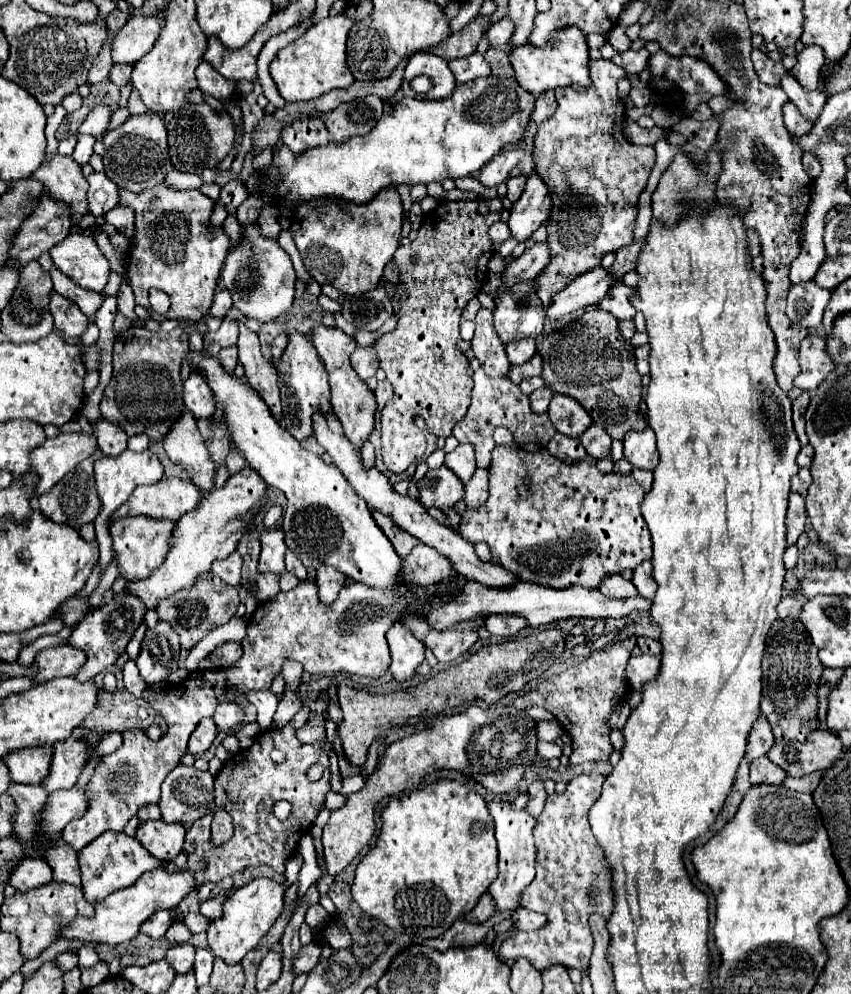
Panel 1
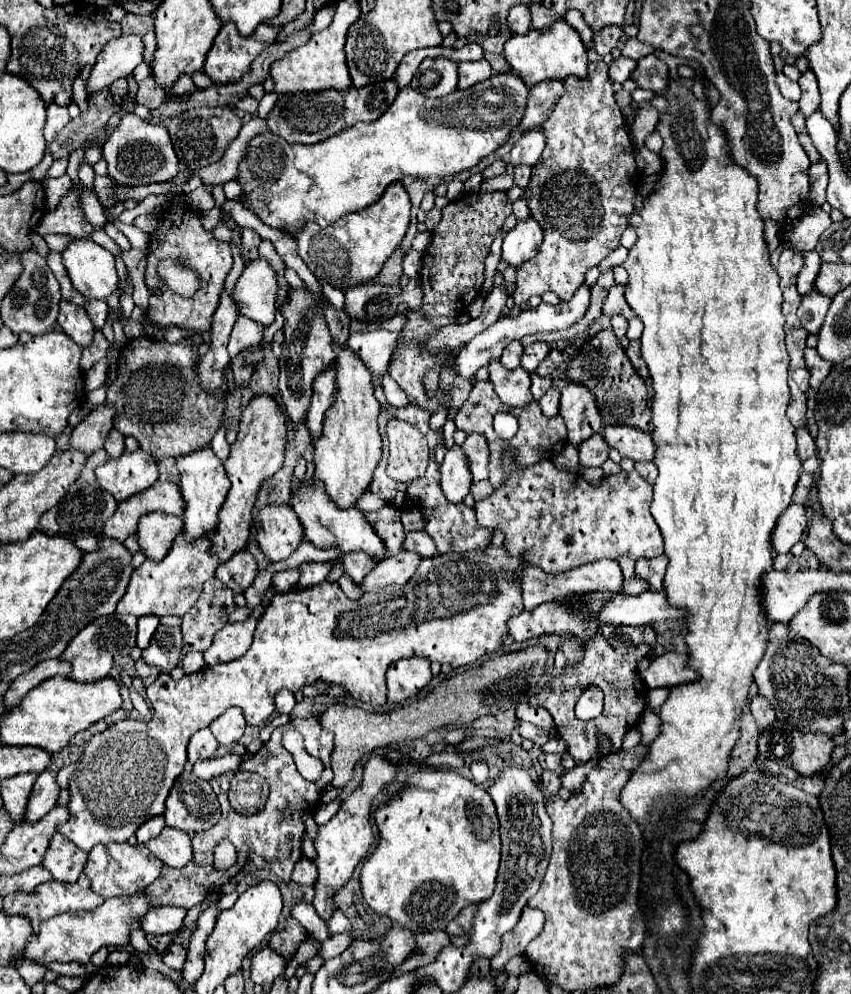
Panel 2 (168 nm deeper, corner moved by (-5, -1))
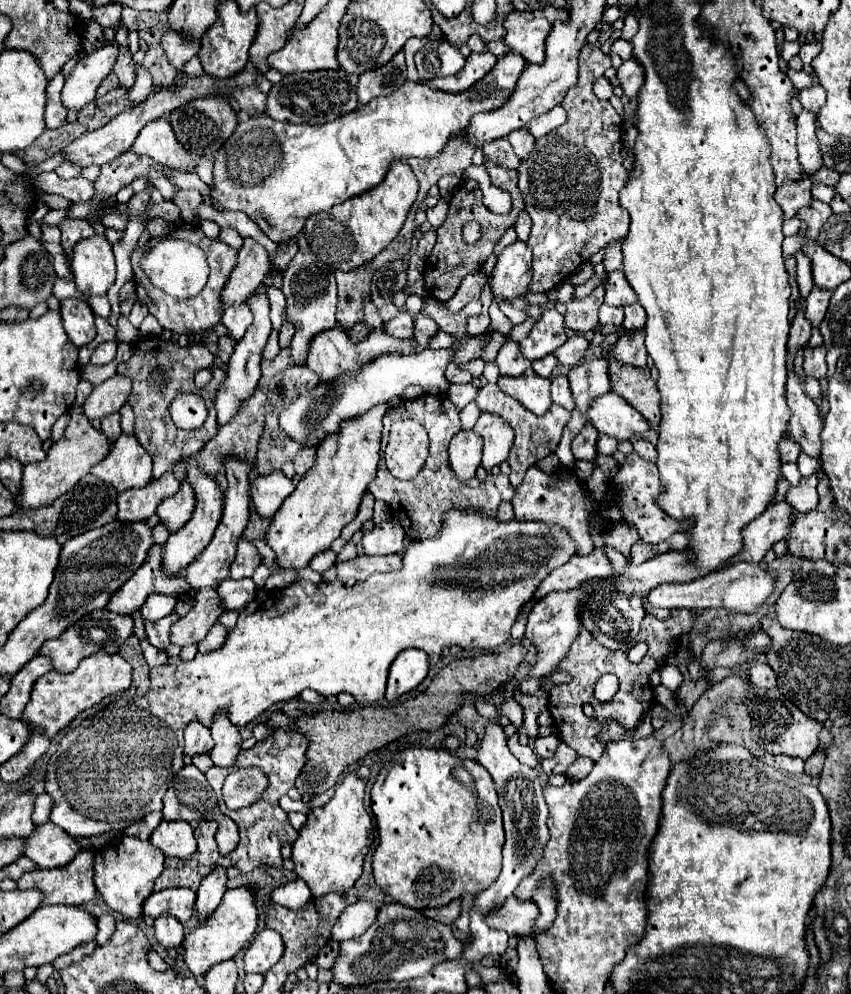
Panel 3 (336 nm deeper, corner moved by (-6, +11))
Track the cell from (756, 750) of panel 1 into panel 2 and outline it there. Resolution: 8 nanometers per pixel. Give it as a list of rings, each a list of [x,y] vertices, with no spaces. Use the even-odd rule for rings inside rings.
[[[755,694],[753,700],[751,700],[751,712],[753,712],[753,718],[757,720],[757,726],[763,730],[763,728],[769,728],[775,720],[775,712],[769,704],[769,700],[765,700],[763,696]]]

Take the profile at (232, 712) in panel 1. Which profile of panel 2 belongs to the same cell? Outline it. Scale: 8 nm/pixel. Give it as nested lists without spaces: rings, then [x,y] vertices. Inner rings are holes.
[[[229,708],[219,718],[215,718],[209,728],[211,728],[213,736],[217,738],[219,746],[233,746],[235,742],[241,740],[247,724],[245,724],[245,718],[239,708]]]

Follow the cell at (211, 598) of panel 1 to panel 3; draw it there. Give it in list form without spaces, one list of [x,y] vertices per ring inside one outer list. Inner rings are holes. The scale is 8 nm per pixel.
[[[202,588],[194,596],[192,610],[180,618],[170,634],[172,644],[186,646],[186,644],[198,644],[208,630],[218,622],[220,614],[224,612],[222,600],[216,592],[216,588]]]

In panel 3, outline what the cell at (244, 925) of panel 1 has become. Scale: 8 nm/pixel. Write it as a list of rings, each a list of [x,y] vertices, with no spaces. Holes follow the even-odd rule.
[[[238,886],[226,890],[222,904],[214,910],[206,924],[194,928],[184,938],[184,962],[194,976],[204,976],[212,966],[234,958],[244,944],[254,936],[258,928],[258,906],[256,906],[256,886]]]

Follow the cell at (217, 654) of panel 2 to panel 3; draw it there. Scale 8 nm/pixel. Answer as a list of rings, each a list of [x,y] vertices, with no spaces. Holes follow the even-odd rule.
[[[218,622],[218,624],[214,624],[214,628],[206,634],[206,638],[204,638],[202,642],[198,642],[198,650],[200,650],[200,652],[210,652],[210,650],[216,650],[216,648],[222,648],[222,644],[226,642],[226,638],[228,638],[228,628]]]

